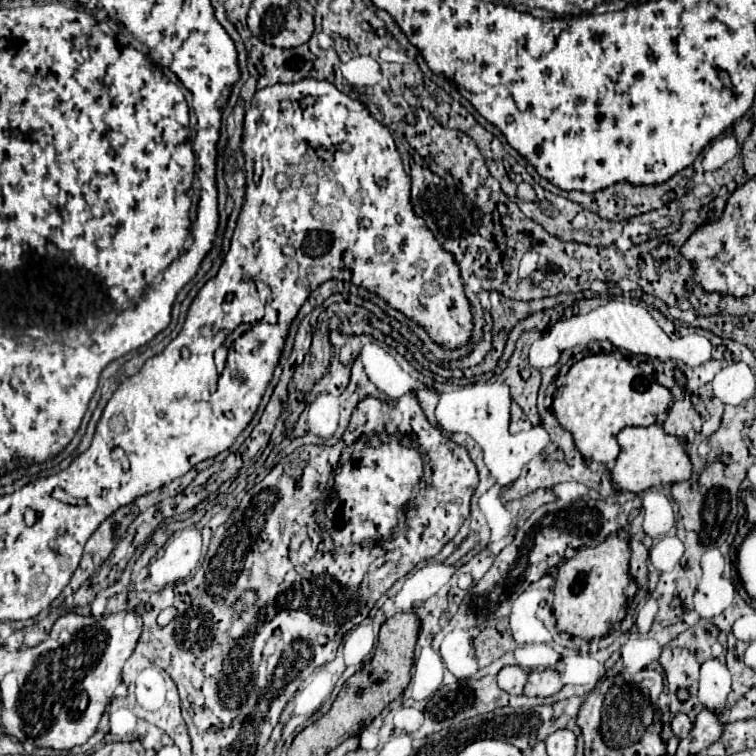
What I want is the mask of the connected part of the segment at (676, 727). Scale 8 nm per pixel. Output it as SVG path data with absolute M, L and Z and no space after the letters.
M677 713L675 717L673 717L673 721L671 721L671 729L673 729L673 733L677 735L677 737L687 737L687 733L691 731L691 727L693 727L693 723L689 721L689 717L685 715L685 713Z

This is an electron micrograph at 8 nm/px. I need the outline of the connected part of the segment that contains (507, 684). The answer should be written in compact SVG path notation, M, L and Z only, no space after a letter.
M503 667L497 675L499 687L511 695L521 695L523 687L527 683L527 671L521 667Z

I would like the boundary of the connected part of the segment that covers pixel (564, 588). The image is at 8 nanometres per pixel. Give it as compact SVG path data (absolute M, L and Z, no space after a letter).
M609 535L603 543L599 543L597 547L583 547L577 551L575 557L567 559L561 567L559 567L559 575L557 575L557 585L555 585L555 599L553 599L553 613L557 617L557 629L563 633L569 633L573 637L579 639L599 639L603 635L609 633L611 625L615 625L619 621L619 611L625 607L625 587L629 585L631 577L629 577L629 545L627 541L619 539L617 535Z

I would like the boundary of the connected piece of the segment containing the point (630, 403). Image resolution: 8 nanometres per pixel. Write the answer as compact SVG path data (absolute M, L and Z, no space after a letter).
M597 353L587 355L585 359L577 361L563 377L557 379L557 391L553 393L553 413L563 429L567 429L573 439L575 447L581 451L583 457L599 463L613 463L619 455L617 433L629 425L653 425L657 415L665 413L671 403L671 393L663 385L655 381L655 377L647 377L639 365L631 363L627 357L617 353Z

